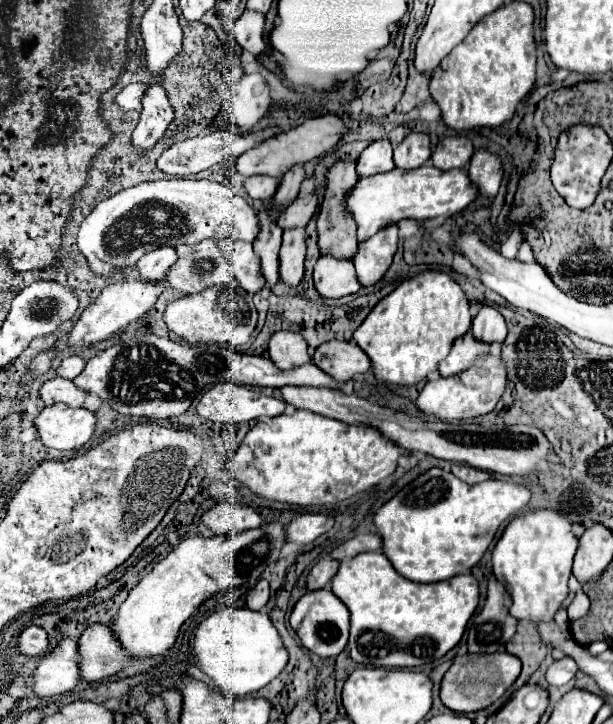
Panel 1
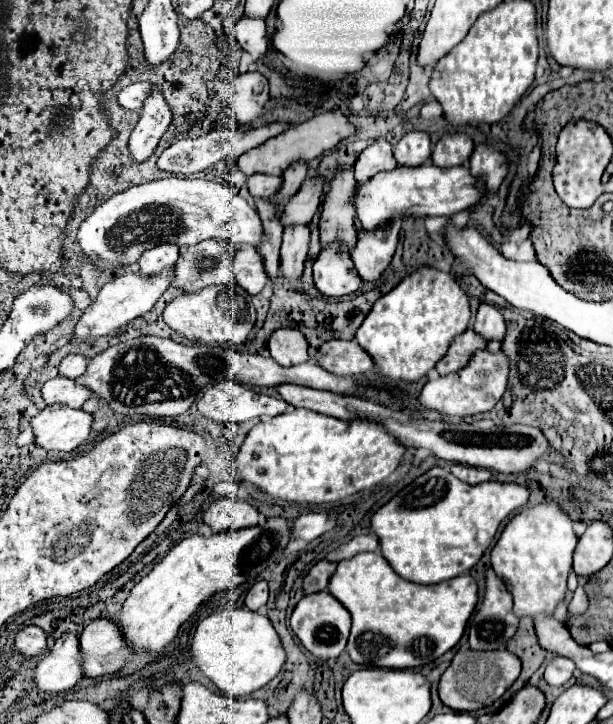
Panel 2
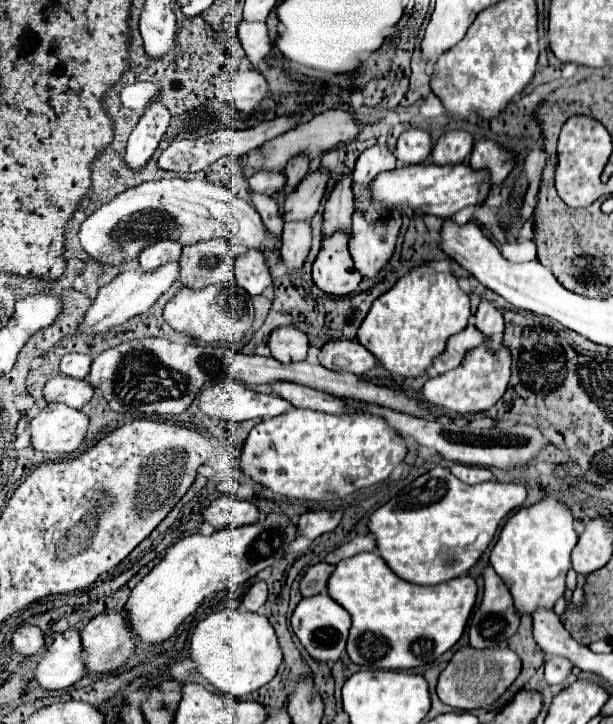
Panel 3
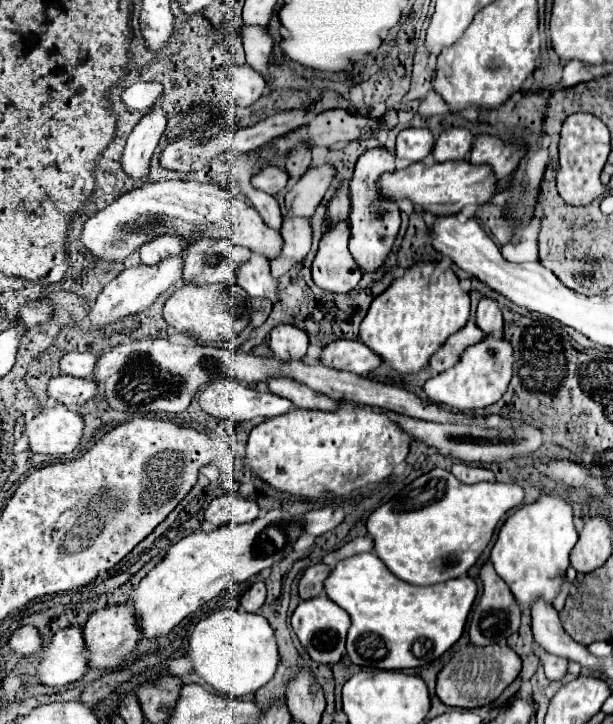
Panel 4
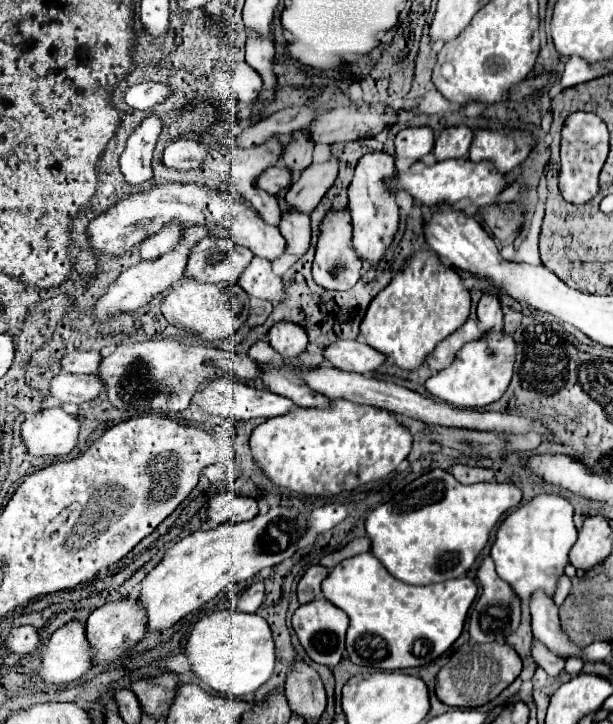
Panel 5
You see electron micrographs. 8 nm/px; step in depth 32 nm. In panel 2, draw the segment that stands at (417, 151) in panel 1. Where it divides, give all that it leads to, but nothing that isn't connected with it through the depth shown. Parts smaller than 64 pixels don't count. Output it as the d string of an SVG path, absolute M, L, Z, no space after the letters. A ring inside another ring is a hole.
M408 132L394 148L394 158L398 166L414 168L422 166L430 158L430 136L426 132Z

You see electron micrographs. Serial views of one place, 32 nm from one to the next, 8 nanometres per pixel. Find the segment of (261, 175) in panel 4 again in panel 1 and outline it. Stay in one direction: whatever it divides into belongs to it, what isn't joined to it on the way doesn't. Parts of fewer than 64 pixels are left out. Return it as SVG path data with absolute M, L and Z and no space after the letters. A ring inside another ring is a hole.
M250 176L250 178L246 178L244 188L252 200L268 202L276 192L278 182L276 182L276 178L270 178L270 176Z

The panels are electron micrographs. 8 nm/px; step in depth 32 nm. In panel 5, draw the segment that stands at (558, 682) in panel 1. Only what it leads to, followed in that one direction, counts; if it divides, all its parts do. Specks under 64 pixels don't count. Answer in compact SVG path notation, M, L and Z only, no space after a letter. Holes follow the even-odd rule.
M534 640L532 656L534 656L534 660L538 662L538 666L542 666L542 668L546 670L548 676L558 678L558 676L564 672L564 664L566 664L566 660L560 658L560 656L556 656L556 654L552 654L552 652L548 652L538 640Z

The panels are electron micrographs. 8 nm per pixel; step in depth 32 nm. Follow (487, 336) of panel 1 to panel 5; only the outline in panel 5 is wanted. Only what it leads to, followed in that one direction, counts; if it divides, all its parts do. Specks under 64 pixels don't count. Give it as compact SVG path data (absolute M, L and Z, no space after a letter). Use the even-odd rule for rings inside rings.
M482 294L480 302L478 302L478 324L482 328L482 332L490 332L502 330L502 310L500 310L500 302L496 296L492 294Z

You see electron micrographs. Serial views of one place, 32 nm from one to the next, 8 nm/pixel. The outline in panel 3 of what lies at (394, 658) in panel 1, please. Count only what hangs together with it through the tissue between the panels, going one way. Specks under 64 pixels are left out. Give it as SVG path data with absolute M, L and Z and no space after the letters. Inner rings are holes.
M378 552L342 560L328 580L328 594L352 616L350 660L386 670L426 666L450 650L464 634L476 592L476 582L468 574L436 586L410 584L398 578Z

